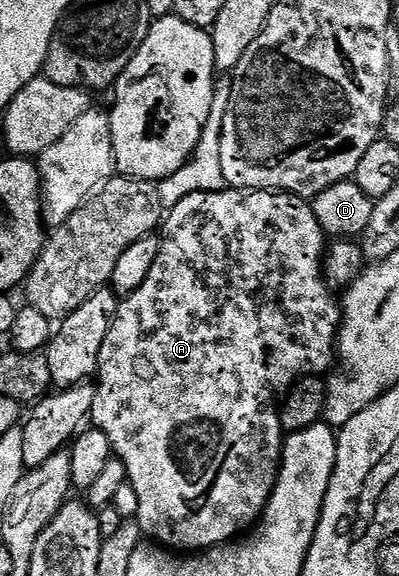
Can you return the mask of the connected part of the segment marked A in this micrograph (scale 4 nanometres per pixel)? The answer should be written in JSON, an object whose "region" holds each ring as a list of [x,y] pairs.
{"region":[[[227,189],[225,191],[205,191],[204,193],[192,193],[184,197],[175,207],[169,208],[168,214],[164,219],[164,231],[166,235],[162,239],[162,248],[156,257],[156,265],[152,265],[152,273],[132,294],[125,296],[119,302],[118,312],[114,318],[112,329],[108,337],[104,337],[104,349],[100,349],[100,361],[98,362],[98,373],[96,376],[96,401],[92,405],[89,418],[93,426],[99,431],[105,432],[110,438],[110,444],[114,446],[114,455],[122,459],[126,465],[126,474],[130,486],[136,489],[138,494],[138,513],[137,522],[141,523],[142,530],[151,540],[165,545],[170,549],[181,549],[186,553],[201,553],[211,547],[220,547],[224,543],[231,542],[243,533],[249,532],[262,518],[262,512],[270,503],[270,495],[274,492],[275,485],[278,484],[278,472],[282,469],[282,447],[284,444],[284,428],[282,425],[282,412],[280,404],[290,388],[303,377],[322,377],[327,373],[326,370],[336,363],[336,348],[338,346],[338,336],[344,318],[343,308],[334,300],[334,295],[330,292],[330,287],[326,284],[324,274],[324,252],[328,247],[328,239],[322,230],[320,221],[316,217],[313,206],[305,198],[289,194],[285,191],[251,191],[249,189]]]}

